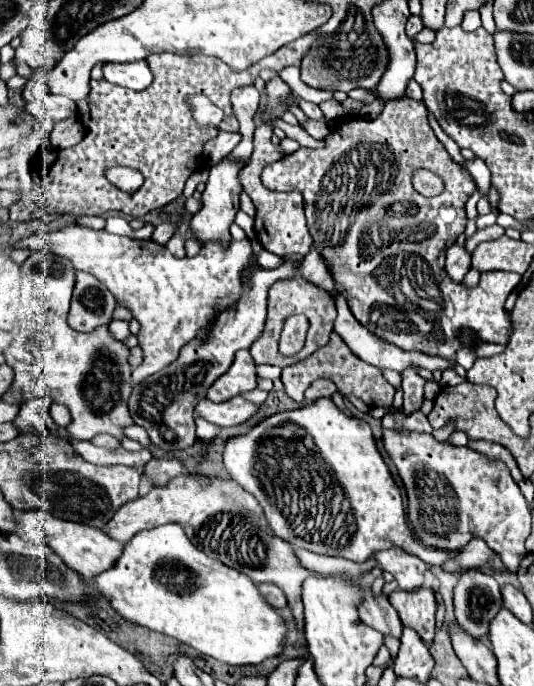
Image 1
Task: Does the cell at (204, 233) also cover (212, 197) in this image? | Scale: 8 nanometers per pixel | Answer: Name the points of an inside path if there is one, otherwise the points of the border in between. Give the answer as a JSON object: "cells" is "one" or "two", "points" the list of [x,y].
{"cells":"one","points":[[207,231]]}

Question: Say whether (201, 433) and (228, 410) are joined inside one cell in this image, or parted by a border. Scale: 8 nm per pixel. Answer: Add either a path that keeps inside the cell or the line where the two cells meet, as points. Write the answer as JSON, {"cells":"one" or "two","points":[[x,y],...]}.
{"cells":"two","points":[[196,415],[202,417],[207,422],[210,422],[211,424],[213,424],[213,426],[218,426],[220,428]]}

